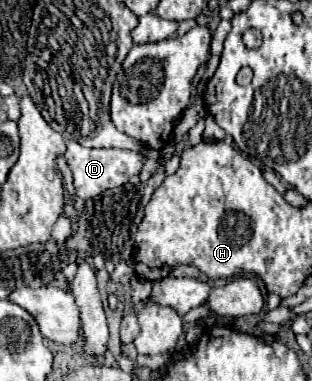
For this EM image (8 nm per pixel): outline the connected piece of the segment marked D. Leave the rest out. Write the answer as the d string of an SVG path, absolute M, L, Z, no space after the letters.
M68 141L68 149L66 149L66 163L72 171L74 177L74 187L80 199L92 199L96 195L100 195L106 189L114 189L118 185L128 183L128 179L132 175L138 175L146 157L154 157L158 159L156 151L124 151L124 149L86 149L82 145L78 145L76 141Z

